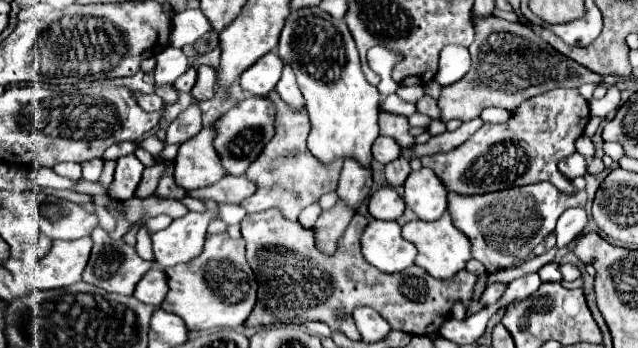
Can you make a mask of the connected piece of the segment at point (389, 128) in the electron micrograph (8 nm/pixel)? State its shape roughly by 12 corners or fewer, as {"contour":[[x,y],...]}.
{"contour":[[380,111],[380,135],[402,149],[416,143],[404,115]]}

